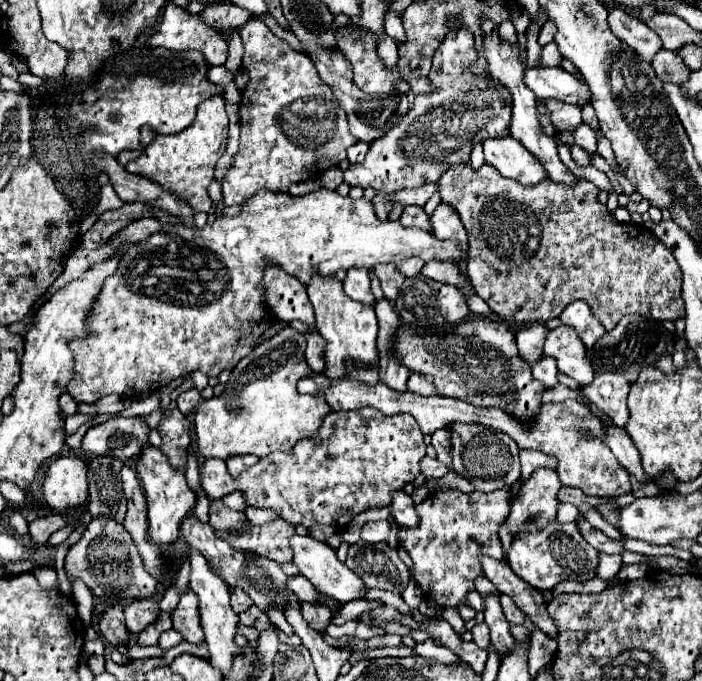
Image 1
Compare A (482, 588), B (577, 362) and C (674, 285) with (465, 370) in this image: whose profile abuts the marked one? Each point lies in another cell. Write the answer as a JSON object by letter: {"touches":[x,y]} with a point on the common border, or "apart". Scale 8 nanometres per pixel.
{"A":"apart","B":"apart","C":{"touches":[504,323]}}

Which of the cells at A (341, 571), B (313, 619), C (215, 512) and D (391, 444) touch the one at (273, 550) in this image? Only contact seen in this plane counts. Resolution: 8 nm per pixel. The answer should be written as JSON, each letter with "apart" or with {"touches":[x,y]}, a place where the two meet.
{"A":{"touches":[291,546]},"B":"apart","C":{"touches":[232,531]},"D":{"touches":[287,522]}}

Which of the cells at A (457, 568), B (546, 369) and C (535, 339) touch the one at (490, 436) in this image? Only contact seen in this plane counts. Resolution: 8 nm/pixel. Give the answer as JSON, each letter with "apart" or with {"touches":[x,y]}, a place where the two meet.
{"A":{"touches":[492,491]},"B":"apart","C":"apart"}

